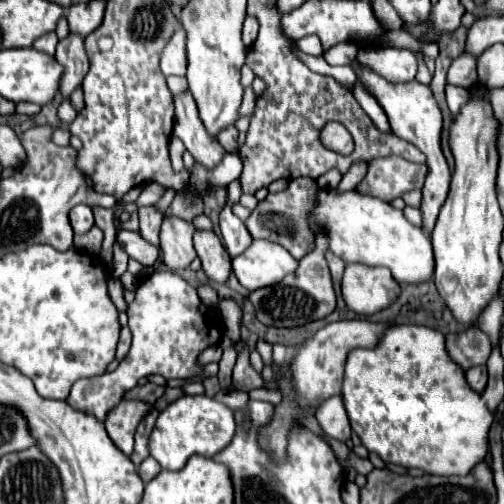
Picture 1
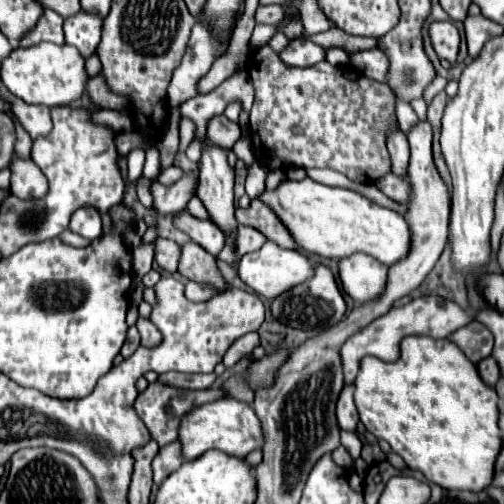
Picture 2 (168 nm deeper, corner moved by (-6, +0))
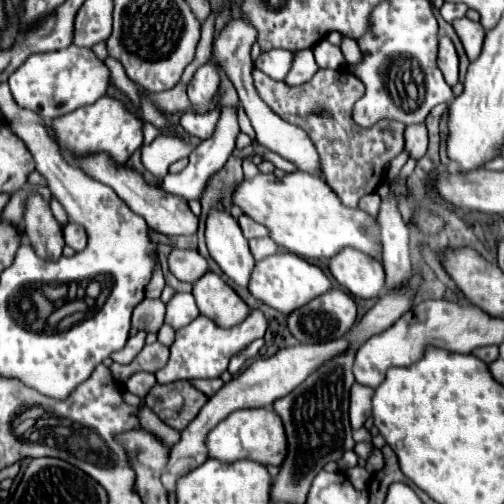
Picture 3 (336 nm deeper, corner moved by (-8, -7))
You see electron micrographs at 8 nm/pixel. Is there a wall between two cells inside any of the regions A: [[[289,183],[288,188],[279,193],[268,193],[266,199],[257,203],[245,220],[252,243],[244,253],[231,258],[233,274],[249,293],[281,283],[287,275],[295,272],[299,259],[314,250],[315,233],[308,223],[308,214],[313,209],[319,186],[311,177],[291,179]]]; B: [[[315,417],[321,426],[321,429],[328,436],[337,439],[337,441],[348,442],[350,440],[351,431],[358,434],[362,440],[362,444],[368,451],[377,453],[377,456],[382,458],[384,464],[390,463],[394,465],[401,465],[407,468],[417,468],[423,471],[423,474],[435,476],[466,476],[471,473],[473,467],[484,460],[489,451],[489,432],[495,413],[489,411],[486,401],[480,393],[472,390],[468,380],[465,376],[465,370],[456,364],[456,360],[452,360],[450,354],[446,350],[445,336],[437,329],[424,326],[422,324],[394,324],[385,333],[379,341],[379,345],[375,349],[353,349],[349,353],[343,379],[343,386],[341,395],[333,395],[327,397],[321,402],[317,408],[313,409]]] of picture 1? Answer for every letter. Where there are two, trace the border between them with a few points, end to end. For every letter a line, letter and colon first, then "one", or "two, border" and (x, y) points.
A: two, border (253, 240), (263, 238), (276, 242), (298, 260)
B: two, border (341, 395), (346, 413), (352, 430)

